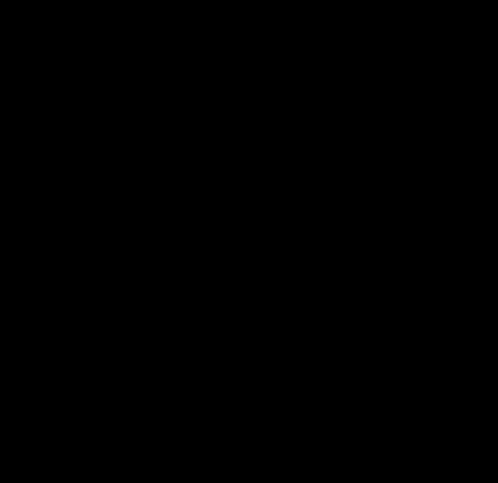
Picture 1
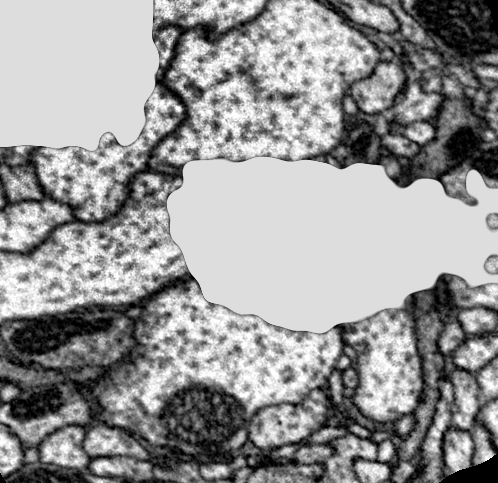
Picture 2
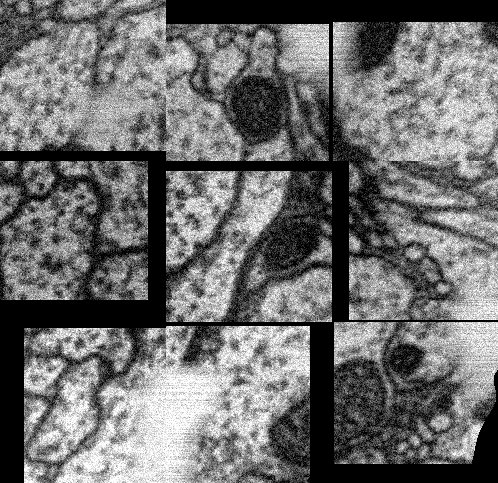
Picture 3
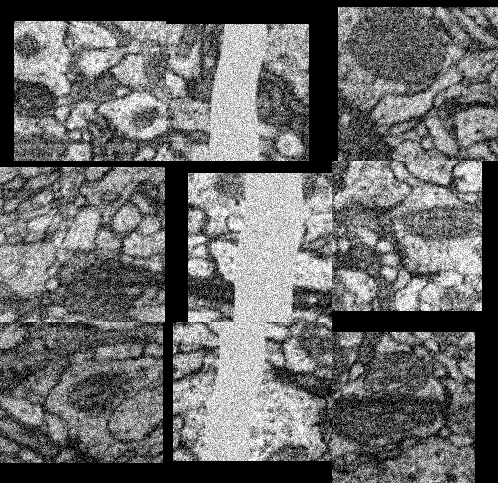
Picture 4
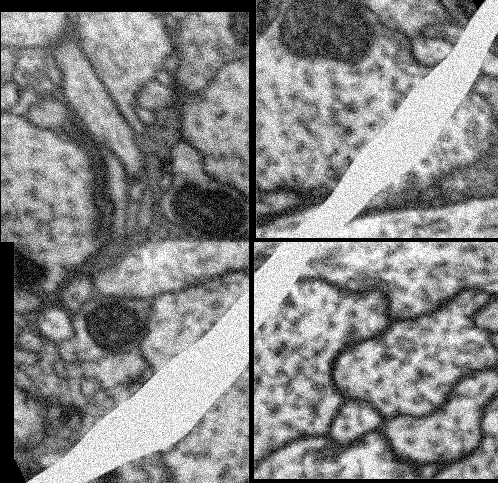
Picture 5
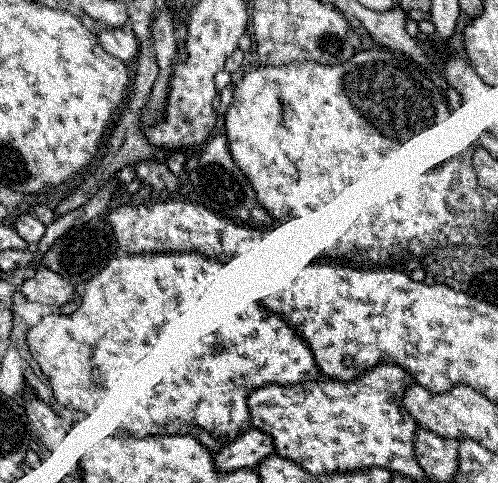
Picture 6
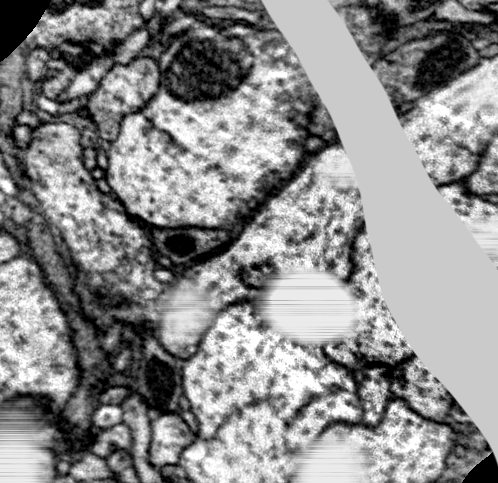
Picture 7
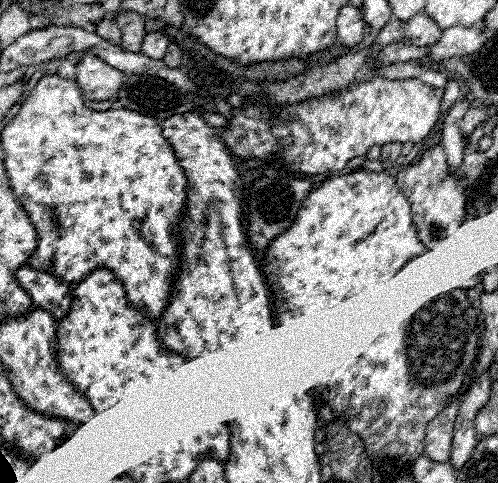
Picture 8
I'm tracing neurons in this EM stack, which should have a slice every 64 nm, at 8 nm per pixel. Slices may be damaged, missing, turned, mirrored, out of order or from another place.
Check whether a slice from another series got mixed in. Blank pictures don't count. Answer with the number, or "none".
4

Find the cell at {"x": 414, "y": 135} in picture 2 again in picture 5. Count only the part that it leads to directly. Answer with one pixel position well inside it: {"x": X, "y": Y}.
{"x": 56, "y": 323}

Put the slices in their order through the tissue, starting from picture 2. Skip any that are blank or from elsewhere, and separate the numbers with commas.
2, 7, 8, 6, 3, 5

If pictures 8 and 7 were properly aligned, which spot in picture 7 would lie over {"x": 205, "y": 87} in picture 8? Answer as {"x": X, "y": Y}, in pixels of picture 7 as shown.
{"x": 122, "y": 350}

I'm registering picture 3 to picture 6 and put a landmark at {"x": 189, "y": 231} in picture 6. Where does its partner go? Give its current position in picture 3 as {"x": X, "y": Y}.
{"x": 253, "y": 204}

